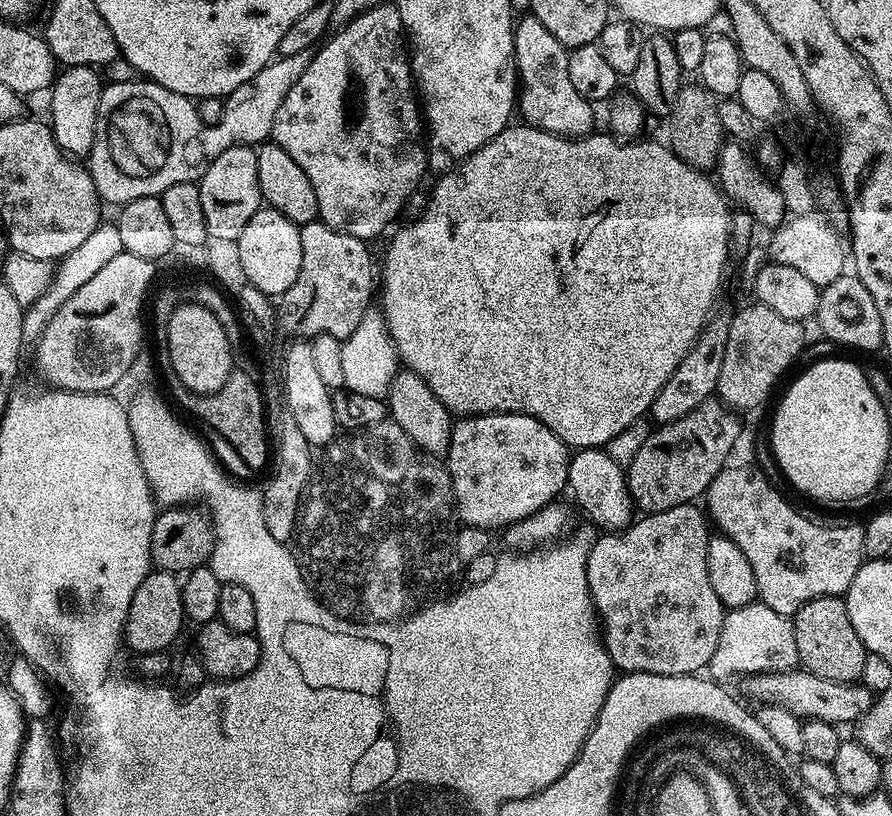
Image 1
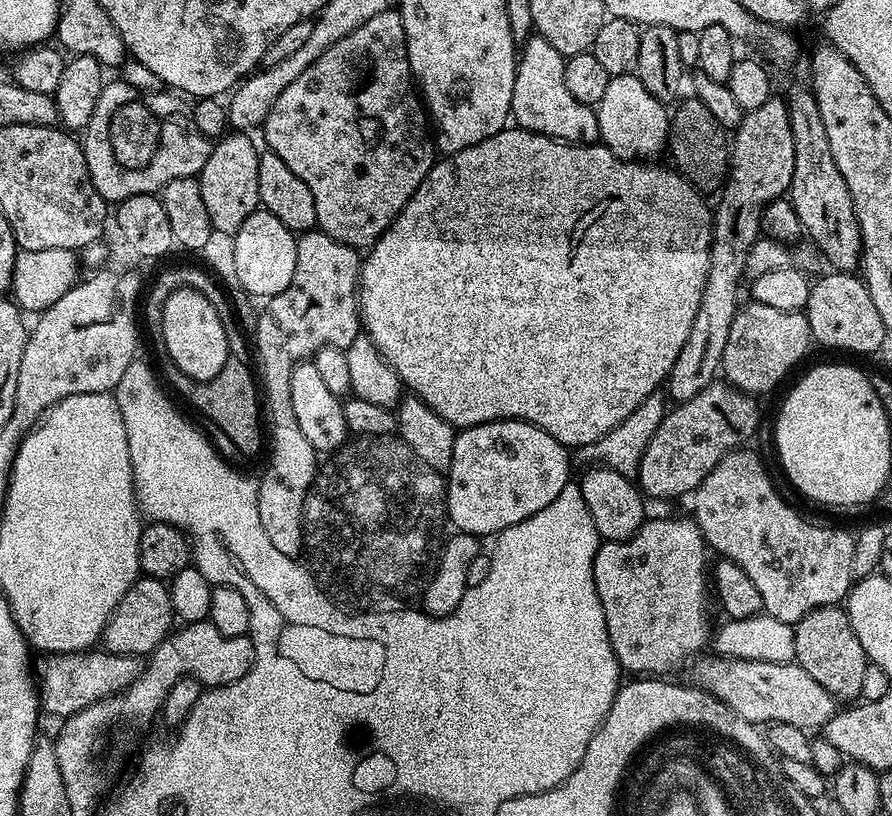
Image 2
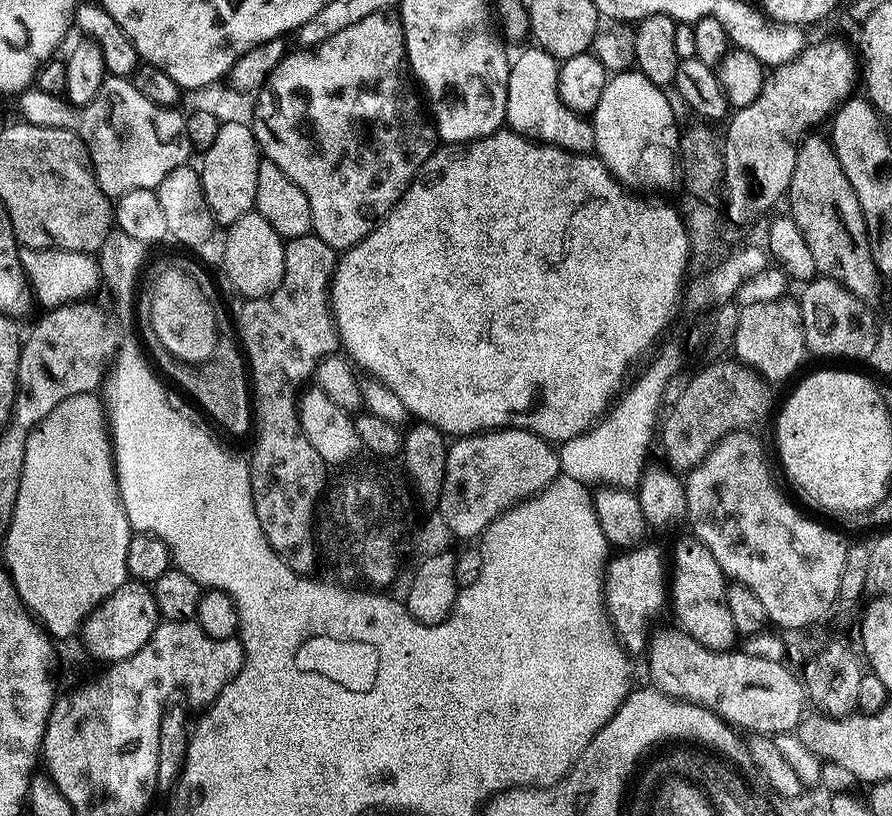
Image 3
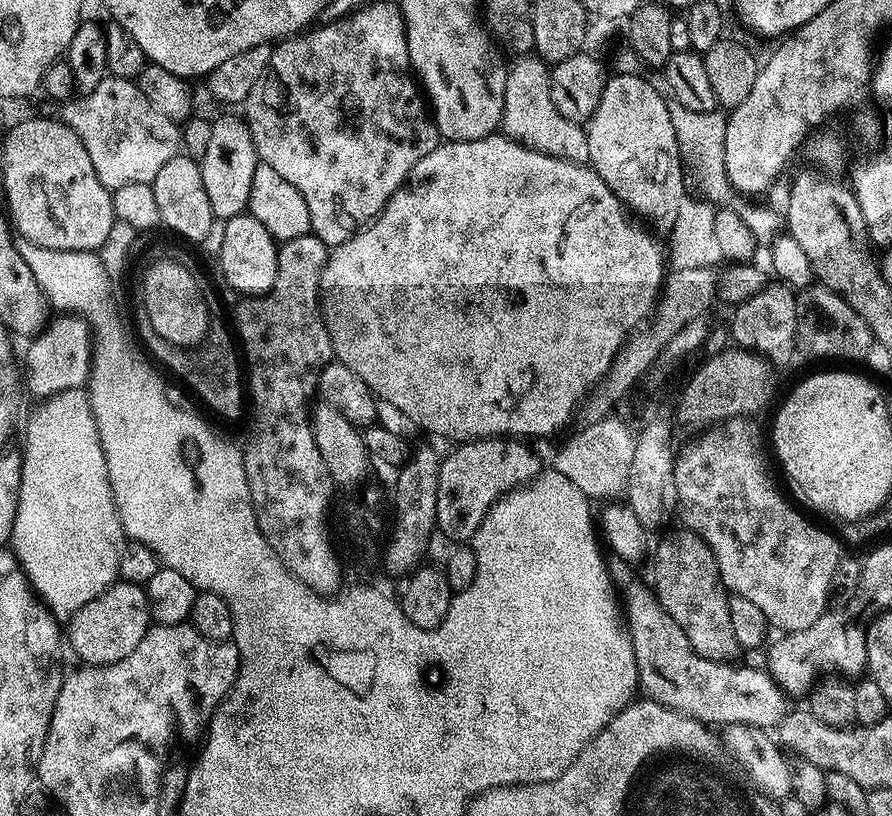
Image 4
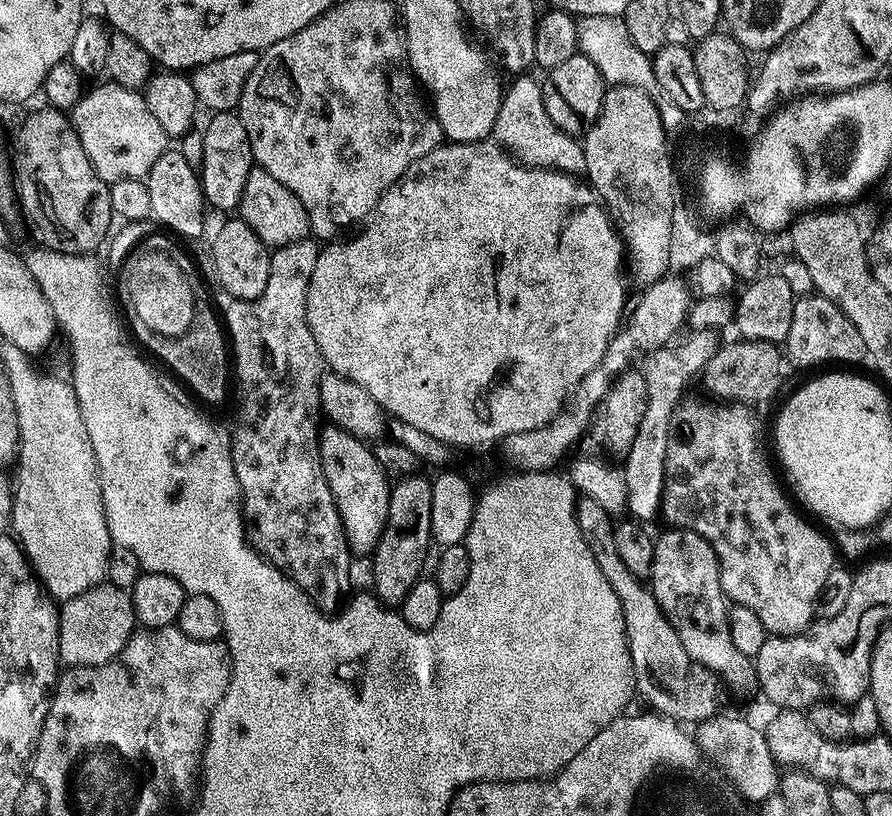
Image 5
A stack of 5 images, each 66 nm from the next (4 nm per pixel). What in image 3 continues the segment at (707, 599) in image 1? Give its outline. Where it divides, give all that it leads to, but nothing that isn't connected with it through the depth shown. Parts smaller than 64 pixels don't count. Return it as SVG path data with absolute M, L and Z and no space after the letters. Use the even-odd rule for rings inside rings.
M641 542L634 548L613 555L604 569L604 607L608 609L608 618L612 621L612 630L616 633L621 648L629 654L643 653L648 648L648 627L670 600L666 556L664 560L663 550L648 543Z

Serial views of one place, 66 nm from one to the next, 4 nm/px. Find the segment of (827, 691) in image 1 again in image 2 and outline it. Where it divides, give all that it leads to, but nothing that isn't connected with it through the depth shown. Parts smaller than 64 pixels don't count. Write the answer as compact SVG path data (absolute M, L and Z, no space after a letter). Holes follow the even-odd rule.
M713 656L700 661L694 668L693 683L710 693L717 700L724 701L732 710L741 715L742 718L752 724L761 726L769 724L789 724L798 726L805 730L823 729L826 722L836 715L838 711L838 701L835 696L831 696L802 666L798 663L779 664L778 662L762 662L754 659L730 659L728 657Z

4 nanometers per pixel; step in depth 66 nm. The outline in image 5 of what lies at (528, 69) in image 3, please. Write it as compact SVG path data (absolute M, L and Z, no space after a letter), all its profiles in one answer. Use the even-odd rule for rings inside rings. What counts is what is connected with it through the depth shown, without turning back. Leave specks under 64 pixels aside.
M528 74L517 75L513 79L516 81L509 88L507 85L500 102L496 124L492 127L495 143L530 166L554 168L569 174L586 173L586 154L583 143L552 120L544 105L541 81L531 80L529 76Z

